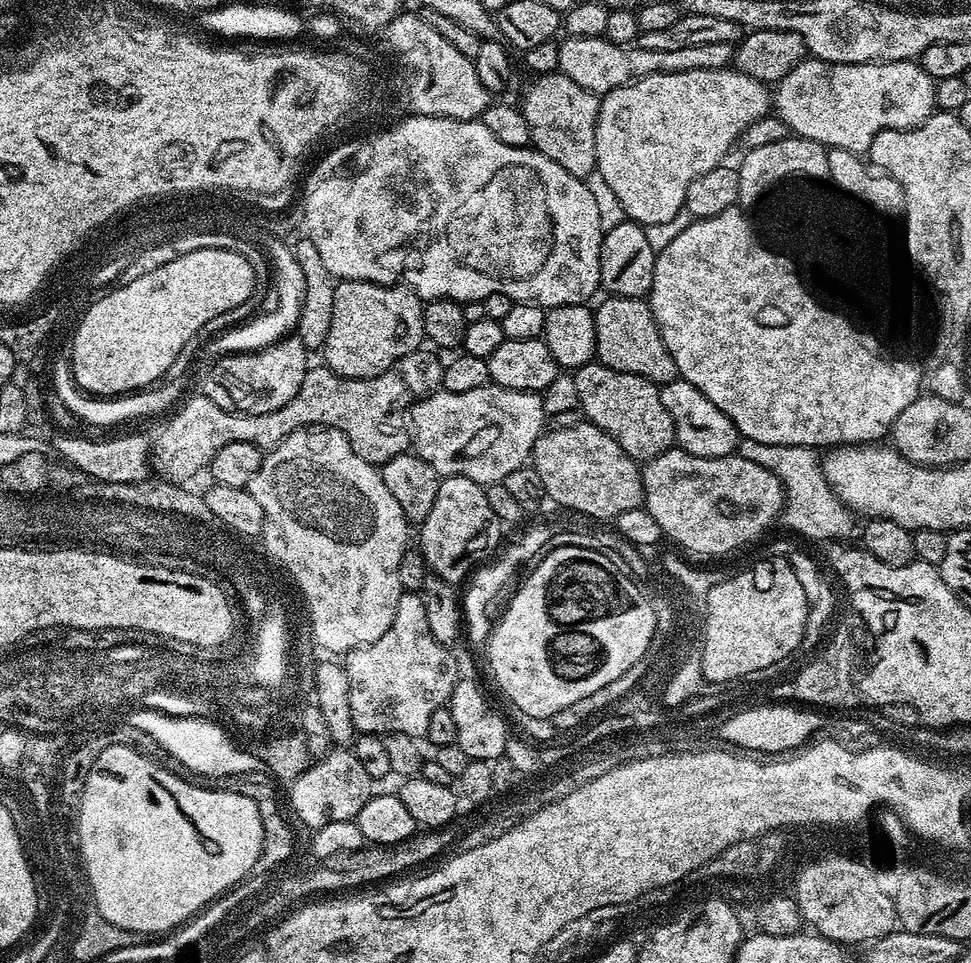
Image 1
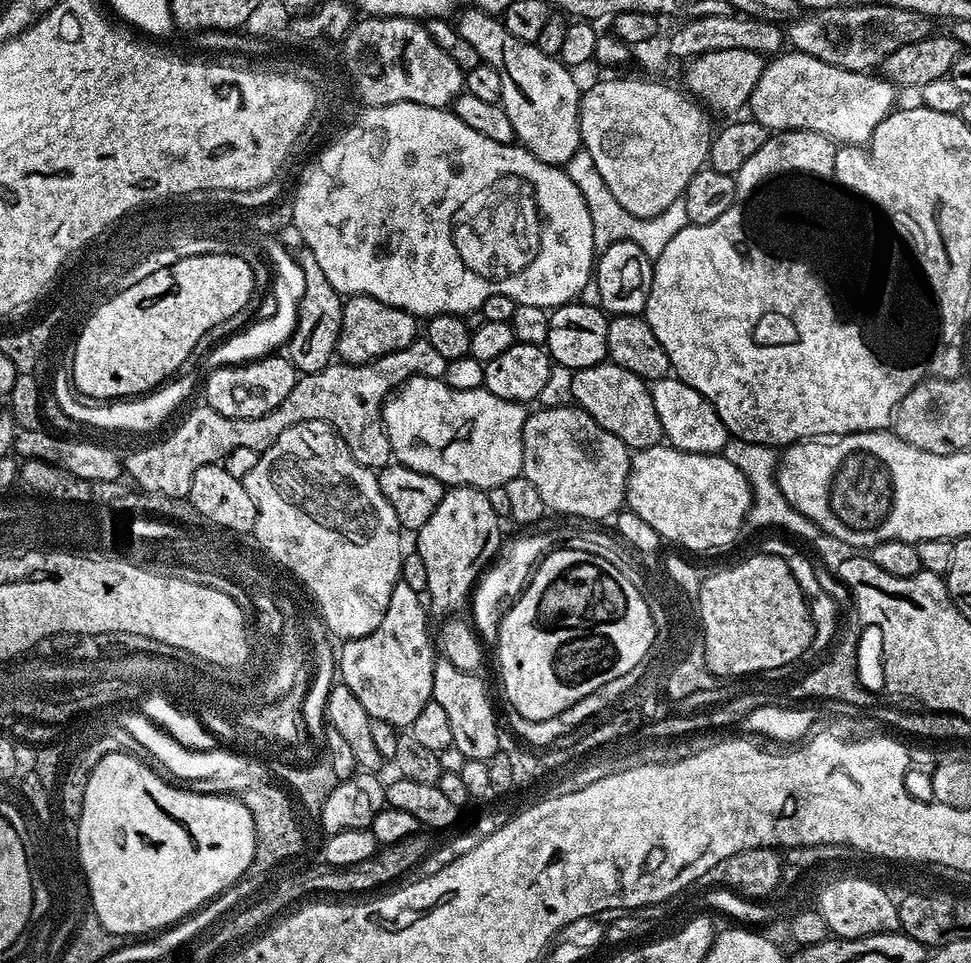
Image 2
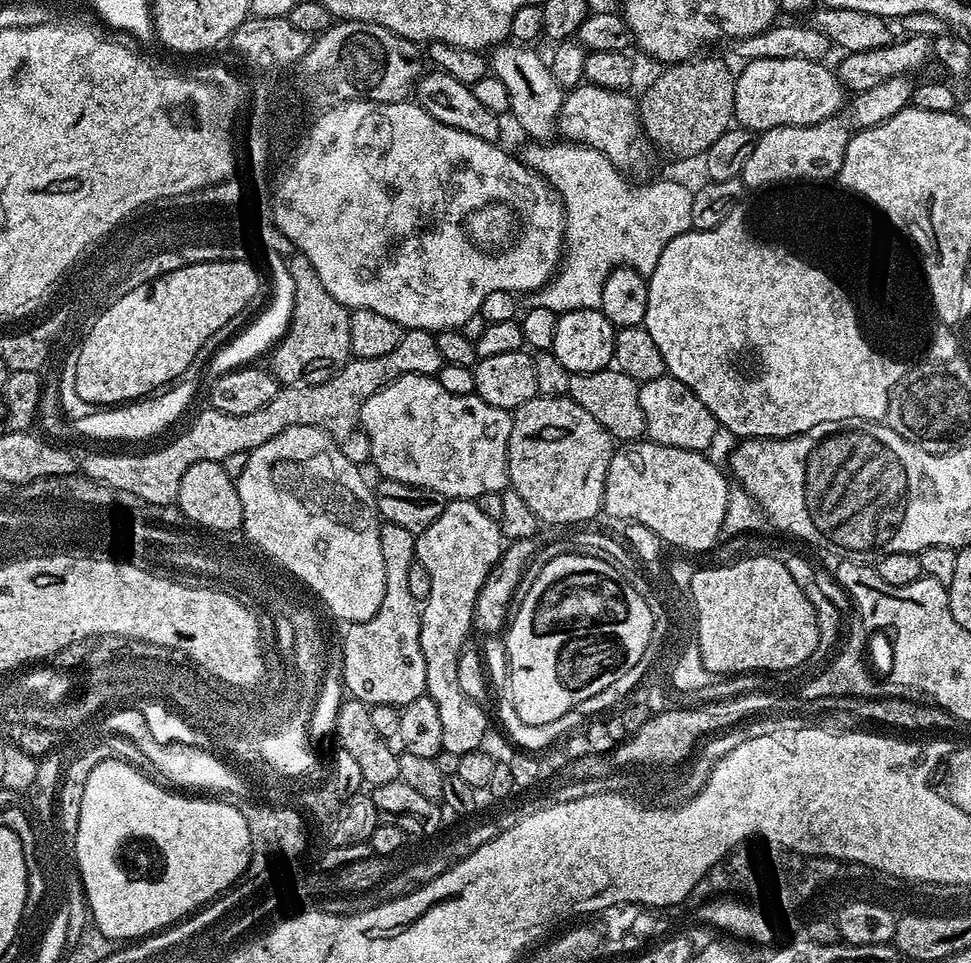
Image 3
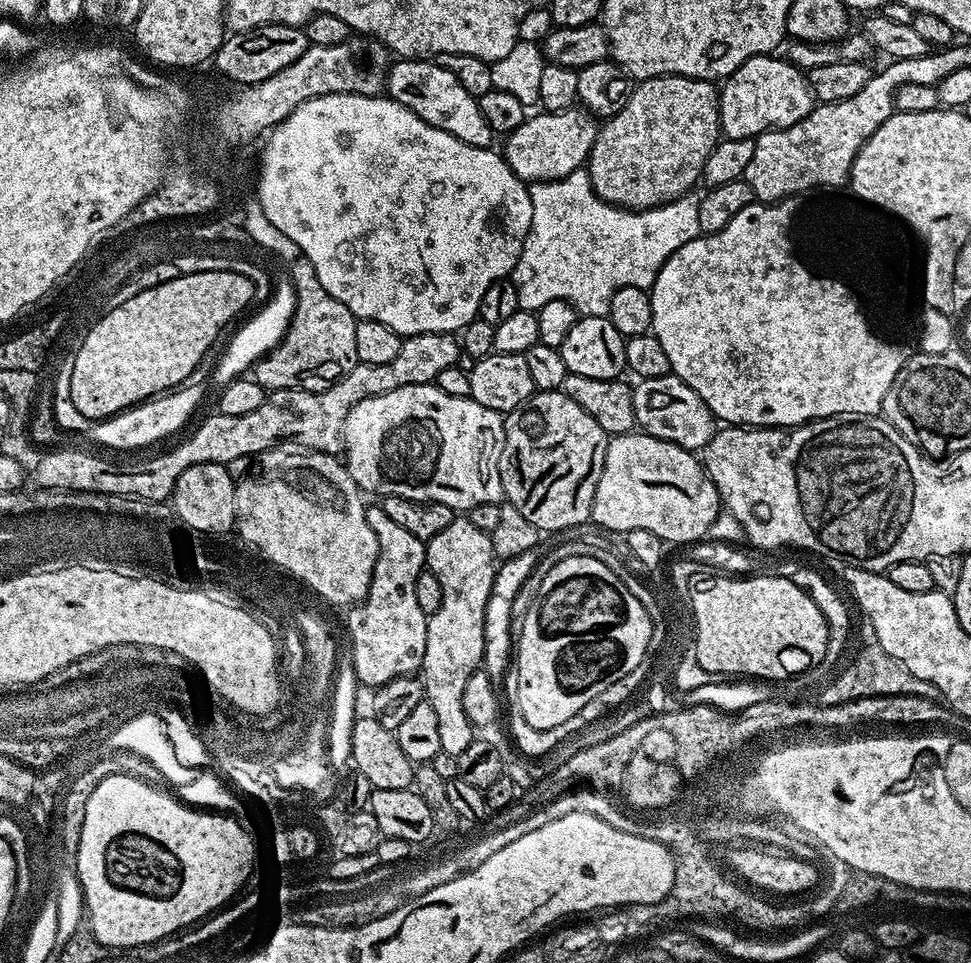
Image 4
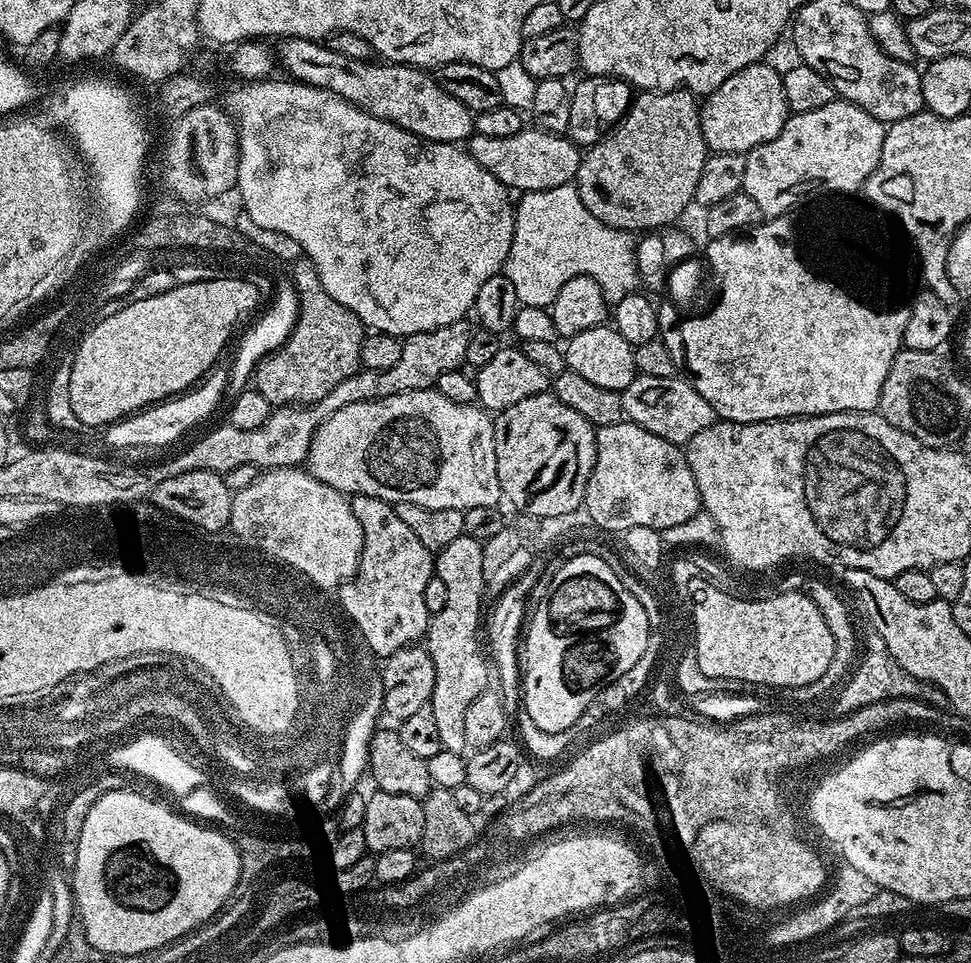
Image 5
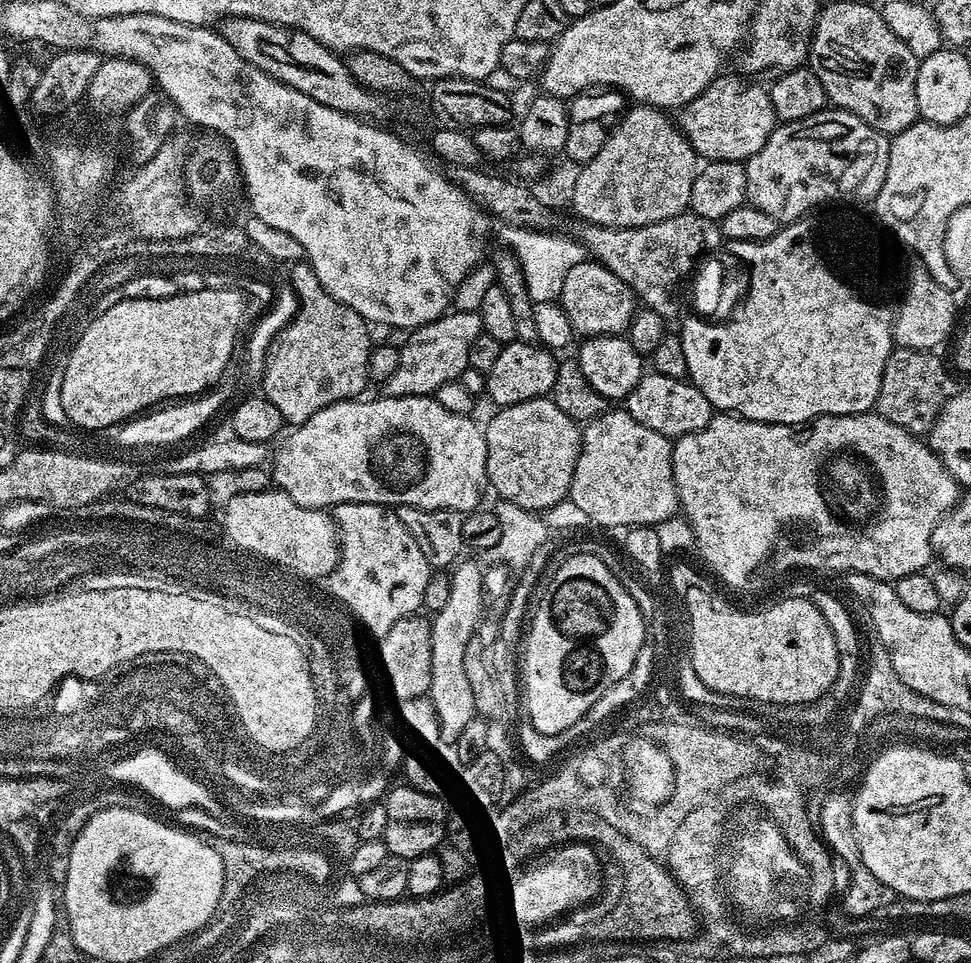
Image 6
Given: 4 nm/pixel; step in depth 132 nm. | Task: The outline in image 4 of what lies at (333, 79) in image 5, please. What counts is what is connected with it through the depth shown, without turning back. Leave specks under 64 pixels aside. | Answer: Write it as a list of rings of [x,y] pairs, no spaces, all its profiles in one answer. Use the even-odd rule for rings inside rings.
[[[397,59],[388,70],[386,95],[388,99],[406,106],[406,110],[418,114],[422,122],[443,132],[449,132],[451,136],[470,146],[493,147],[494,133],[490,122],[482,118],[479,99],[469,94],[463,88],[462,82],[458,82],[458,78],[454,78],[454,74],[450,74],[450,70],[443,68],[435,59]]]

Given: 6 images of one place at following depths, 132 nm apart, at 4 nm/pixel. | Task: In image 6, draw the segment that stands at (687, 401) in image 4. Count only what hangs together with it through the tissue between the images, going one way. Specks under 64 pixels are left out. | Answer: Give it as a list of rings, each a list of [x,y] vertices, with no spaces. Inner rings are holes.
[[[649,371],[641,376],[638,386],[630,390],[626,398],[626,410],[642,426],[658,430],[658,434],[669,438],[679,438],[702,430],[712,421],[714,409],[702,390],[695,388],[687,379],[666,378],[662,374]]]

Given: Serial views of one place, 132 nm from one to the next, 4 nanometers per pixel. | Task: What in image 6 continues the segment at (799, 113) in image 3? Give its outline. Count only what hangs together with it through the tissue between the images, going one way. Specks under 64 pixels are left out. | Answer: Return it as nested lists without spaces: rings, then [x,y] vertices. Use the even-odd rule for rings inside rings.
[[[721,74],[712,81],[698,98],[684,105],[678,116],[678,127],[685,138],[692,143],[697,157],[709,160],[739,160],[746,162],[770,138],[778,121],[768,97],[768,88],[759,88],[756,82],[739,80],[736,76]]]

